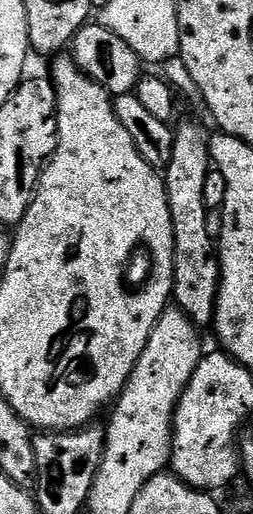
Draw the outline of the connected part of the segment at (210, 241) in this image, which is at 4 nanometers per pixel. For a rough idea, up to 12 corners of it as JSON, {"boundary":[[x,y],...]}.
{"boundary":[[174,127],[164,168],[173,302],[209,328],[220,265],[204,181],[211,136]]}

